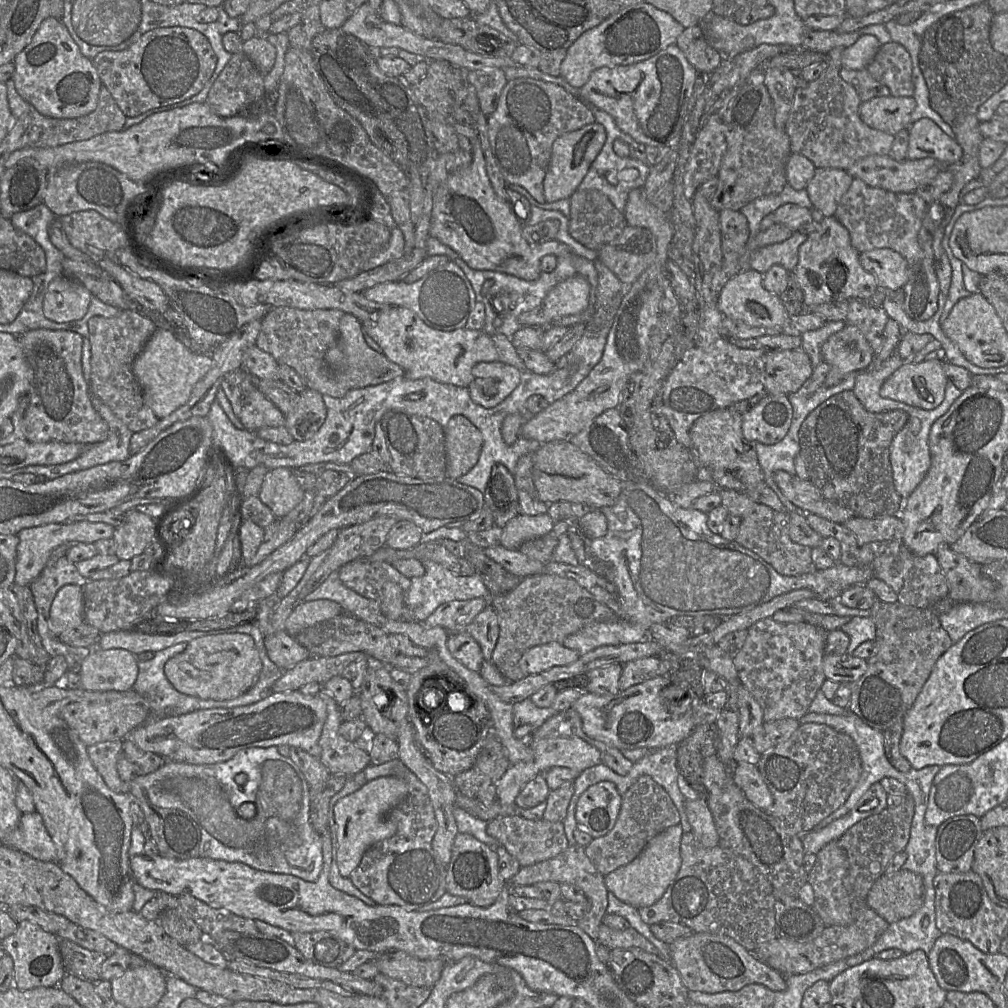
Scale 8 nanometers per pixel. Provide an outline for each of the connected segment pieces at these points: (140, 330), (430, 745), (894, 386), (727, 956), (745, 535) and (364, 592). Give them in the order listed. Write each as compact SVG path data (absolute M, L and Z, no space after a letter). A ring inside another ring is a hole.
M124 310L111 318L94 316L88 321L91 344L91 394L107 405L133 433L138 433L156 425L159 419L145 404L132 365L135 358L157 329L156 323L148 315L138 310Z
M428 651L426 659L428 660L427 666L411 675L411 681L406 691L408 699L408 720L412 725L418 744L434 768L453 778L469 770L475 764L487 739L492 735L492 719L489 711L482 702L474 701L469 699L469 697L467 698L457 686L451 684L455 690L449 689L450 693L460 693L467 703L469 701L469 709L462 712L451 712L447 704L445 704L445 698L443 698L442 707L440 706L433 712L435 713L433 730L433 722L430 723L431 717L428 715L429 713L424 711L418 704L419 696L423 691L427 692L428 690L435 690L438 694L446 694L447 691L442 690L444 689L443 685L437 684L438 678L427 678L426 676L445 671L463 685L464 681L441 660L436 652ZM430 684L435 684L435 686L430 687Z
M938 359L904 363L884 381L879 393L883 398L932 410L943 401L947 382Z
M694 932L669 944L670 962L678 970L689 991L719 993L739 991L749 984L761 984L772 991L787 988L785 976L745 949L732 938L724 935Z
M756 503L750 513L741 517L735 541L760 556L781 575L798 576L815 572L817 568L812 560L812 548L792 541L789 528L789 512L777 512L766 505Z
M356 559L343 565L339 570L343 584L357 594L378 602L381 613L388 619L399 622L415 622L412 611L405 603L405 596L411 580L401 574L391 563L371 562L367 559Z

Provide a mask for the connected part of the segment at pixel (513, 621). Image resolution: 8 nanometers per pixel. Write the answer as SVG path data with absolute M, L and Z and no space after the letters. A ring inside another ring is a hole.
M543 573L522 578L513 590L491 597L491 605L496 610L499 619L499 638L491 662L508 682L520 681L527 676L519 667L519 661L527 650L551 642L562 644L568 636L578 632L590 623L616 618L615 613L610 608L596 600L575 580L555 574Z

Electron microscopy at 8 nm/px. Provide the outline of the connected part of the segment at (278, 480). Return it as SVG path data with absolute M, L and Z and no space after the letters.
M280 467L268 471L258 497L276 518L283 518L301 503L304 494L294 471Z

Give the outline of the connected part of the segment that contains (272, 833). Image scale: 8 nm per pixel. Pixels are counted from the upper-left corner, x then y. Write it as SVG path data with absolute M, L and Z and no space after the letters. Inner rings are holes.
M276 746L241 750L231 759L214 764L166 761L156 771L134 777L153 805L181 810L197 823L201 834L198 856L240 862L266 872L291 874L309 882L319 878L323 869L323 843L310 822L310 786L299 767L289 757L280 755ZM241 773L246 774L247 781L238 785L234 779Z

